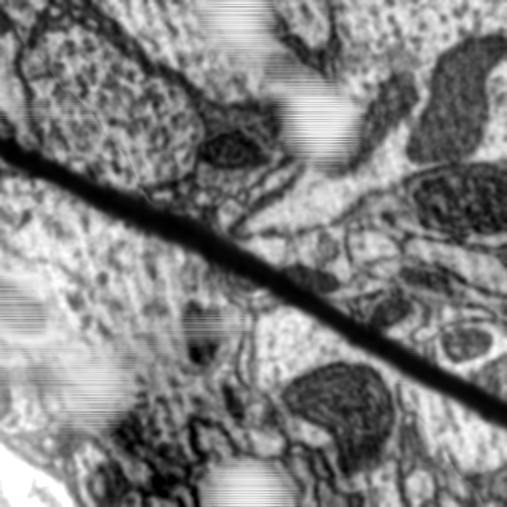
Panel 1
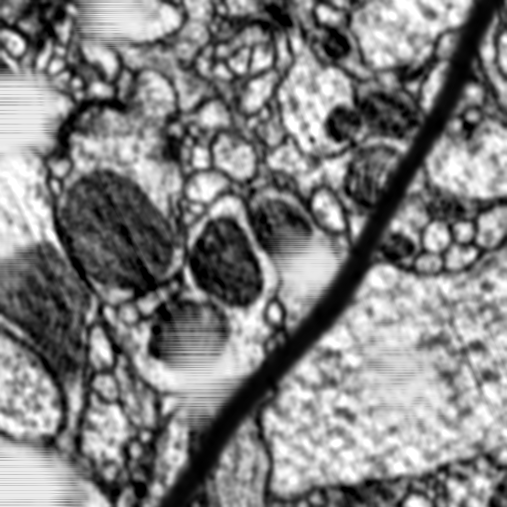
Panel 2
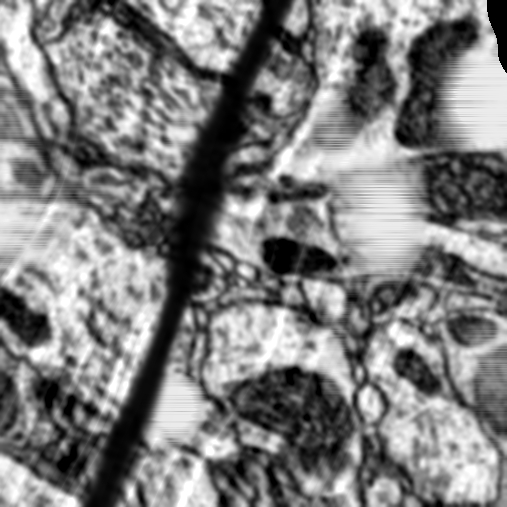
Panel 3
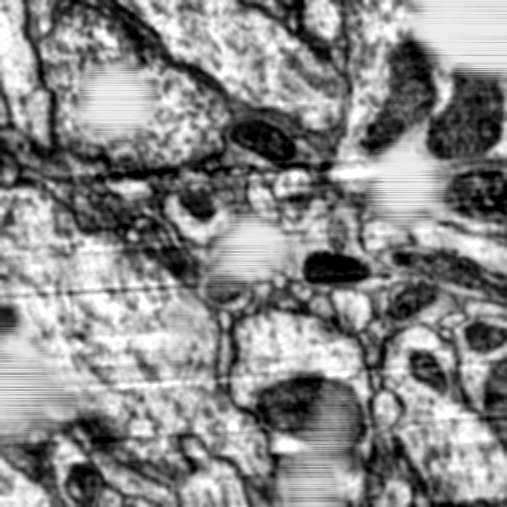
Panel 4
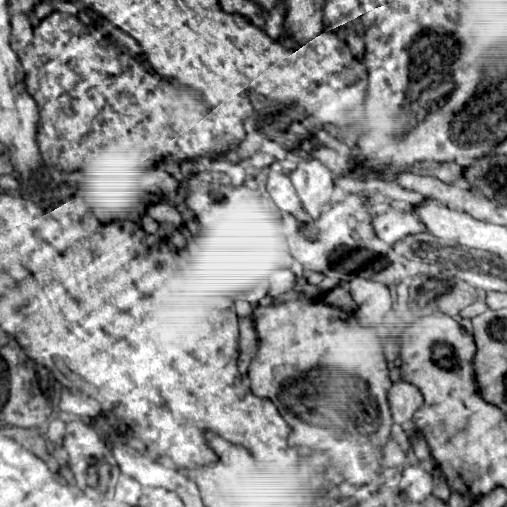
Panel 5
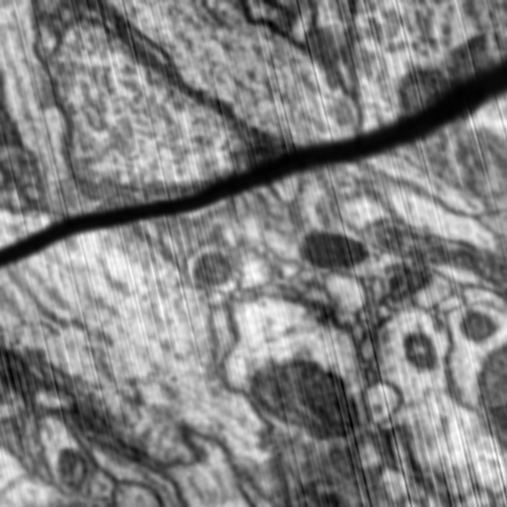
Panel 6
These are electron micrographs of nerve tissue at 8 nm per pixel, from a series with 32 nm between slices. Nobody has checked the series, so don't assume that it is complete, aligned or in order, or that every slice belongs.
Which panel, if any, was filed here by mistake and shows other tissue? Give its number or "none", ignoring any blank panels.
2

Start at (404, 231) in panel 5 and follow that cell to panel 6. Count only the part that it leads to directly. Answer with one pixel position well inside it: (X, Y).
(364, 209)

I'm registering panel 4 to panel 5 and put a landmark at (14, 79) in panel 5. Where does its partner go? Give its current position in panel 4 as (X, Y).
(33, 70)

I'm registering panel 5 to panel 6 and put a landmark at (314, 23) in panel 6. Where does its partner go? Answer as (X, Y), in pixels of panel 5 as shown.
(288, 16)

